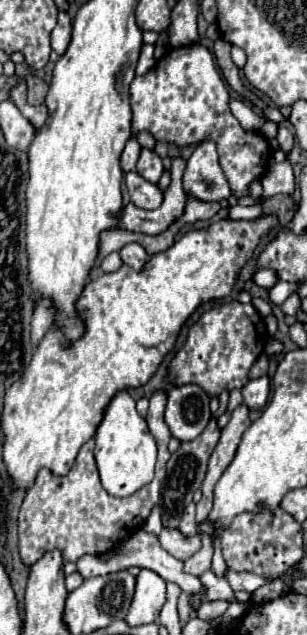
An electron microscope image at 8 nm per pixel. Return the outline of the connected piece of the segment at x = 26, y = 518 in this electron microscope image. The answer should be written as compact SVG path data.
M156 392L150 398L150 410L146 422L158 446L158 462L154 480L144 488L140 488L136 494L126 498L116 498L102 488L94 460L94 438L90 438L80 448L80 454L74 466L70 468L68 476L64 478L54 476L48 470L42 470L38 474L34 486L24 496L24 504L18 516L18 548L22 564L32 566L50 550L60 550L64 562L76 562L84 554L102 556L106 552L116 550L118 544L126 542L136 530L142 528L142 524L150 516L150 510L160 500L160 484L166 478L166 462L170 458L168 440L172 436L164 422L164 402L166 402L166 392Z

